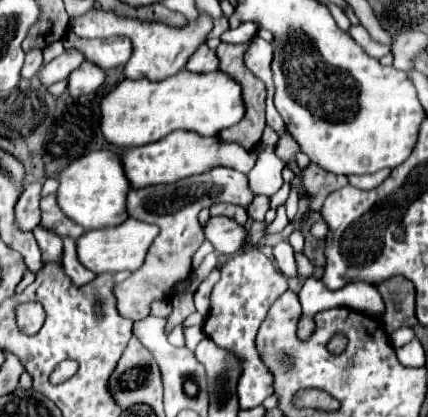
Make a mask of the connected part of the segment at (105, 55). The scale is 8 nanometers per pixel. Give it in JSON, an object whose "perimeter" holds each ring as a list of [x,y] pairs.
{"perimeter":[[[68,31],[64,35],[64,47],[76,49],[84,55],[86,61],[102,67],[112,69],[124,65],[132,55],[132,43],[128,37],[112,37],[112,39],[82,39]]]}

